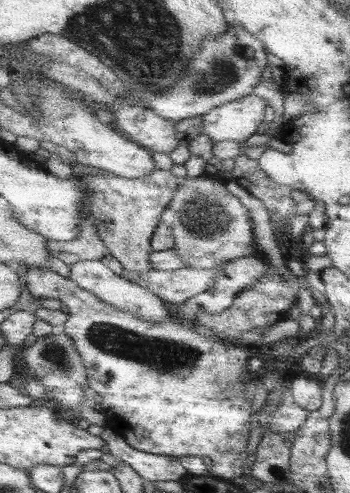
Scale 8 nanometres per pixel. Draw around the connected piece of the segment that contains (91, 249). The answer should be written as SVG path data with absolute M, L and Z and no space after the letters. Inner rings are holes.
M84 217L76 227L76 238L68 242L46 241L48 254L68 265L78 261L95 261L106 256L104 243L98 239L92 219Z

